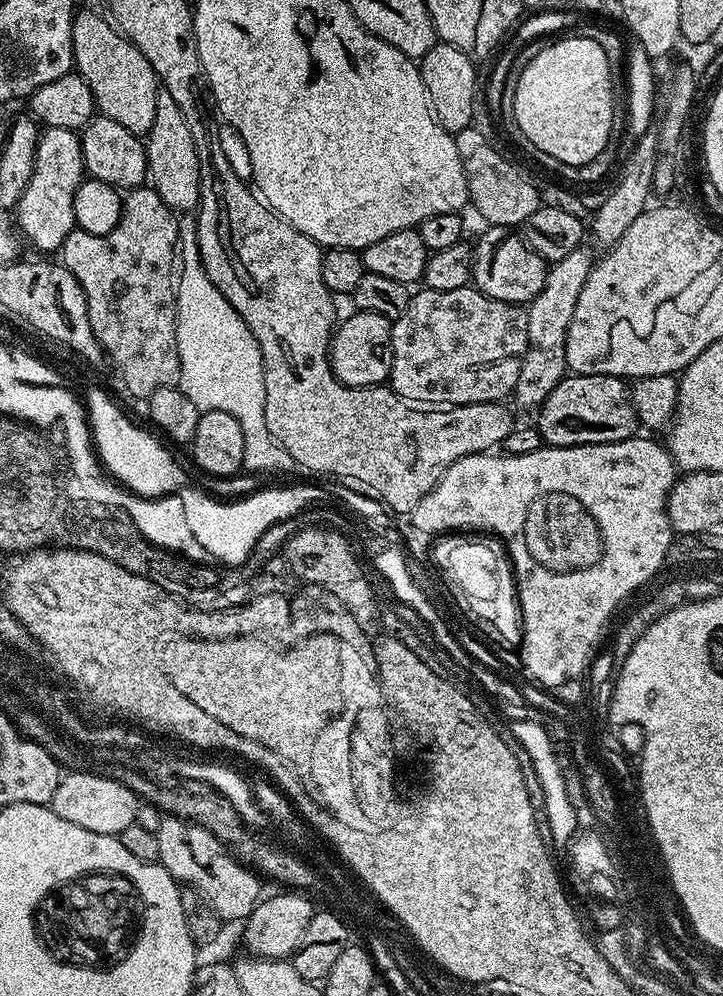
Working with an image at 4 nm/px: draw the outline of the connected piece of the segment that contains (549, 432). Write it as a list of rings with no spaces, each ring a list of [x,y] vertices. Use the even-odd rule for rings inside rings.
[[[602,374],[565,375],[550,390],[538,409],[538,429],[545,445],[553,448],[583,444],[613,444],[637,435],[638,421],[632,405],[630,388],[621,377]]]

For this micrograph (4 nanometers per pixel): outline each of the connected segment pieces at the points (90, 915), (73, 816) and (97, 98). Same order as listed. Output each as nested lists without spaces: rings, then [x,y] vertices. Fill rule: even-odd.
[[[84,868],[84,872],[64,876],[64,880],[56,880],[56,884],[44,888],[36,904],[32,904],[32,912],[28,912],[28,924],[32,924],[32,936],[36,936],[40,952],[44,952],[52,964],[72,968],[72,972],[108,976],[108,972],[116,972],[121,962],[126,962],[128,951],[135,946],[143,928],[148,928],[148,900],[144,900],[140,884],[132,880],[129,872],[116,872],[116,868]]]
[[[72,770],[61,779],[58,790],[54,790],[50,807],[54,814],[58,814],[58,818],[66,818],[66,822],[74,822],[74,826],[82,826],[82,830],[119,836],[122,830],[126,830],[126,826],[136,823],[140,803],[135,793],[116,780]]]
[[[80,11],[73,15],[72,58],[75,71],[80,73],[86,86],[90,86],[99,115],[110,118],[110,122],[118,122],[118,126],[130,130],[130,134],[147,137],[150,126],[154,126],[154,110],[158,107],[162,85],[142,50],[129,42],[107,15],[104,16]]]

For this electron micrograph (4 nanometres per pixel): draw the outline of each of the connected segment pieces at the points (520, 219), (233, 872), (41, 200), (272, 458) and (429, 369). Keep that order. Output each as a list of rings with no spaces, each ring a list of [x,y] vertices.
[[[474,126],[464,128],[462,131],[455,133],[456,145],[458,146],[458,158],[462,158],[462,170],[466,170],[466,186],[468,187],[468,198],[471,207],[476,207],[476,212],[485,221],[488,226],[499,226],[502,228],[515,229],[523,225],[524,221],[534,214],[542,206],[542,201],[537,185],[532,185],[494,145],[491,144],[489,133],[480,132]]]
[[[171,815],[164,819],[155,834],[160,855],[158,862],[174,877],[177,884],[201,892],[220,915],[221,921],[243,922],[248,919],[262,899],[261,877],[248,865],[237,860],[223,840],[198,823]]]
[[[44,128],[36,143],[30,182],[14,209],[14,220],[23,239],[40,251],[37,253],[59,253],[63,249],[66,238],[76,228],[74,194],[85,178],[79,135],[65,128]]]
[[[184,214],[179,217],[180,239],[178,241],[178,279],[176,286],[176,337],[178,338],[178,354],[180,355],[179,388],[186,398],[200,408],[201,413],[222,410],[222,414],[234,414],[238,418],[238,426],[242,426],[242,434],[246,438],[244,451],[244,468],[249,472],[286,472],[291,473],[294,465],[290,454],[282,450],[276,439],[266,426],[266,382],[264,381],[264,363],[262,350],[246,322],[226,302],[222,290],[210,282],[206,274],[206,266],[202,266],[202,258],[198,248],[198,230],[195,219]]]
[[[474,286],[458,290],[421,287],[412,292],[406,314],[392,321],[392,369],[388,380],[392,391],[401,400],[416,406],[467,406],[500,402],[516,391],[527,345],[528,318],[521,305],[490,298]]]

